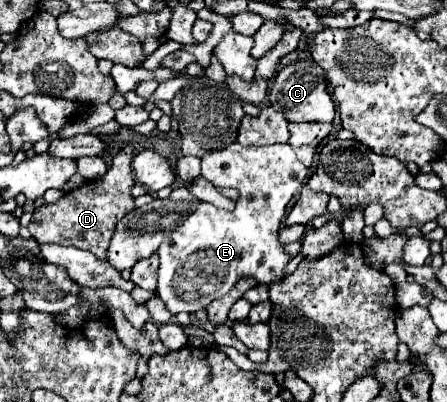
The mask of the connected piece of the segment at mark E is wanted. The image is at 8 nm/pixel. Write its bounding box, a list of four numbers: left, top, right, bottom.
[158,142,308,314]

